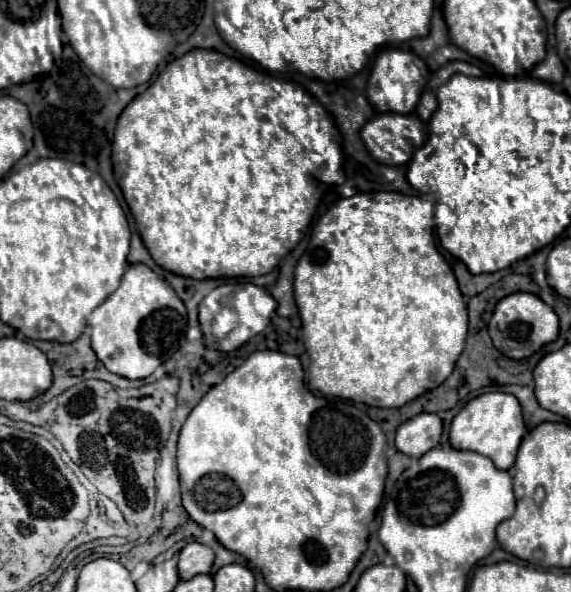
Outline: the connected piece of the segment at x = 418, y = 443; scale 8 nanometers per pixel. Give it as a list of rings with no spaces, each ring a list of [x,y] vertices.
[[[418,414],[398,426],[396,432],[396,448],[406,454],[420,458],[428,450],[440,444],[442,436],[442,420],[436,414]]]

